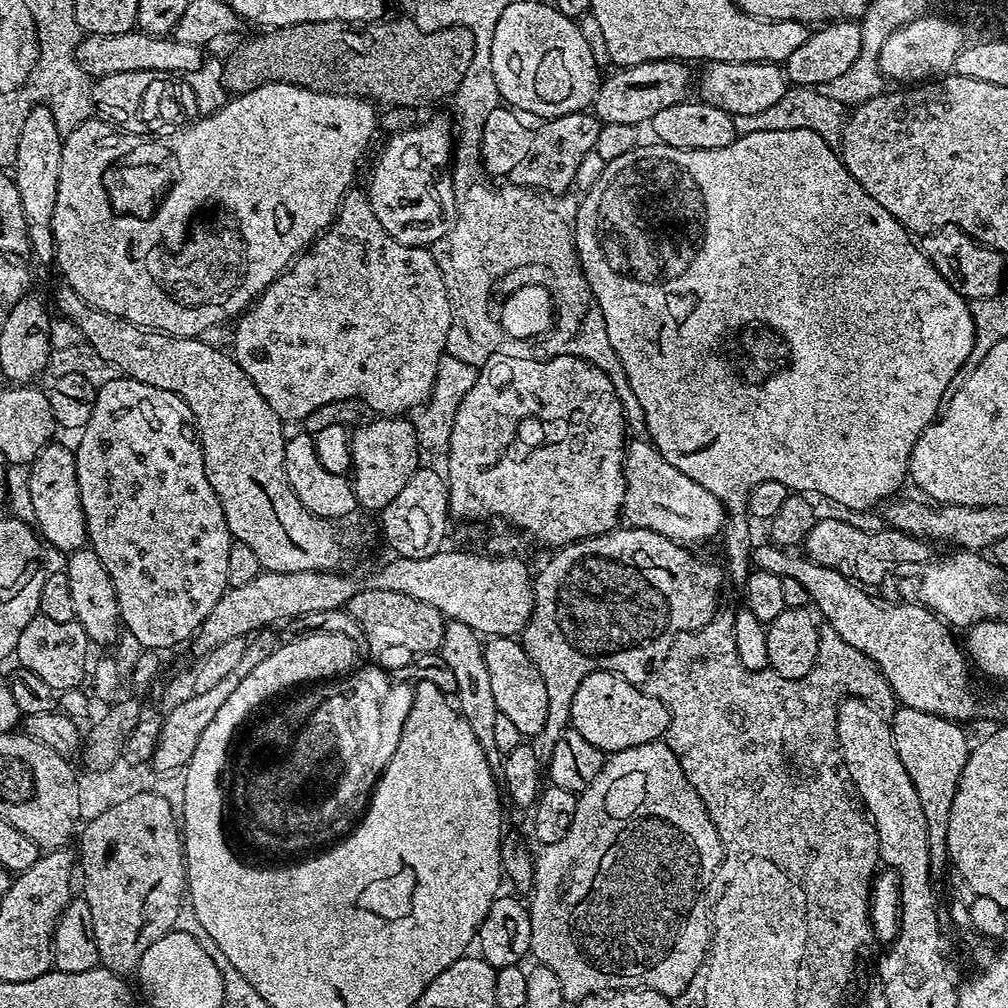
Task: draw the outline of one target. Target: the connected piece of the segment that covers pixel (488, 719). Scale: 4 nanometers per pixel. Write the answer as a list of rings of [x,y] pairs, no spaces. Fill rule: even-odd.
[[[448,620],[444,626],[444,637],[438,655],[446,658],[450,671],[458,682],[458,690],[454,697],[455,707],[470,726],[470,730],[474,730],[474,738],[478,738],[478,746],[482,746],[493,776],[502,777],[504,755],[498,750],[494,739],[494,718],[497,714],[494,689],[490,686],[490,674],[486,671],[484,644],[480,633],[463,624],[461,620]]]

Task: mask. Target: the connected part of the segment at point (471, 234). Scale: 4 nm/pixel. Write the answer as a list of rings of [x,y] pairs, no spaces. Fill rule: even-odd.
[[[464,94],[457,95],[456,120],[454,119],[454,157],[452,189],[455,198],[455,222],[443,245],[444,253],[438,259],[444,288],[448,292],[450,302],[450,326],[445,331],[444,346],[446,352],[459,361],[479,366],[490,357],[497,355],[502,339],[498,305],[515,289],[526,285],[544,287],[555,304],[554,327],[550,332],[552,338],[552,356],[577,356],[602,370],[610,378],[618,398],[622,402],[624,422],[627,431],[632,434],[647,433],[646,414],[642,414],[642,406],[638,398],[634,398],[634,390],[630,390],[630,382],[622,370],[622,362],[618,354],[614,354],[614,346],[610,346],[610,338],[606,335],[606,318],[602,318],[602,310],[590,290],[580,265],[580,256],[576,250],[576,220],[580,200],[572,194],[542,192],[527,186],[507,186],[508,188],[491,188],[489,177],[482,164],[480,141],[468,140],[468,100]]]

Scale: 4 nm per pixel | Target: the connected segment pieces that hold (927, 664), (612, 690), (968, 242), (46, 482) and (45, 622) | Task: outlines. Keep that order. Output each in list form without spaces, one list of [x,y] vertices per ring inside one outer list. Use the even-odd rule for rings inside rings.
[[[771,542],[763,543],[764,544],[757,543],[755,547],[753,547],[752,564],[755,565],[759,571],[769,572],[775,576],[789,576],[790,578],[798,578],[798,582],[802,582],[802,586],[806,586],[811,607],[815,609],[815,611],[819,613],[821,617],[824,615],[825,618],[828,619],[825,620],[827,627],[833,628],[834,631],[839,636],[841,636],[844,641],[846,641],[846,643],[848,643],[850,646],[854,646],[854,650],[858,650],[860,653],[862,653],[862,655],[868,657],[868,659],[871,660],[877,668],[879,668],[880,672],[884,676],[885,682],[888,683],[891,695],[893,697],[896,695],[897,698],[900,699],[899,703],[903,705],[903,707],[925,711],[926,714],[941,716],[942,719],[953,720],[955,722],[965,722],[964,720],[970,719],[971,716],[975,714],[976,692],[974,689],[972,689],[971,678],[968,677],[968,668],[970,672],[970,661],[966,655],[965,649],[961,647],[961,645],[960,648],[958,645],[956,645],[956,640],[954,637],[952,637],[953,629],[949,627],[949,625],[945,624],[944,621],[940,619],[940,617],[936,616],[933,612],[930,611],[930,609],[922,607],[921,604],[913,604],[911,602],[900,602],[904,604],[891,604],[891,602],[888,600],[875,600],[875,598],[872,597],[870,593],[863,592],[863,590],[855,584],[855,579],[838,574],[838,570],[830,570],[826,566],[818,566],[816,563],[814,563],[813,560],[809,560],[800,554],[797,554],[797,556],[792,556],[796,554],[793,554],[788,550],[781,550]]]
[[[614,672],[590,673],[582,686],[578,686],[578,694],[574,694],[571,727],[576,728],[590,746],[598,746],[606,754],[661,739],[667,733],[669,722],[667,704]]]
[[[947,224],[944,228],[927,233],[919,241],[919,246],[934,266],[934,270],[965,300],[975,302],[999,297],[1002,291],[1000,279],[1004,276],[1005,257],[984,244],[977,244],[974,238],[964,233],[963,228]]]
[[[59,442],[50,443],[32,461],[29,472],[30,495],[36,520],[34,524],[43,543],[53,544],[63,554],[71,554],[85,547],[88,544],[88,527],[82,510],[82,498],[78,494],[75,451]]]
[[[37,615],[22,630],[22,638],[18,638],[14,653],[15,663],[19,667],[38,674],[57,694],[78,688],[84,675],[90,672],[88,660],[90,641],[86,630],[76,619],[70,622],[54,622],[50,618]]]

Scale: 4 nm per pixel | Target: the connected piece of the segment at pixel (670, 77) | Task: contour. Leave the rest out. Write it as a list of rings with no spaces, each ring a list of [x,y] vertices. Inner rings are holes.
[[[655,60],[638,66],[613,71],[613,76],[605,75],[596,92],[594,115],[601,125],[624,123],[637,126],[647,125],[666,106],[685,103],[689,99],[688,87],[693,87],[694,72],[682,60]]]

